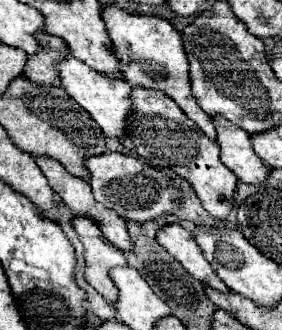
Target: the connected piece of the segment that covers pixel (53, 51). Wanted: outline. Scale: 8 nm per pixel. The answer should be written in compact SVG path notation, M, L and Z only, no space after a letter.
M38 32L38 42L42 46L42 52L28 56L24 76L38 84L60 86L60 74L56 72L56 60L60 60L58 52L70 52L70 48L64 44L64 40L48 32Z

